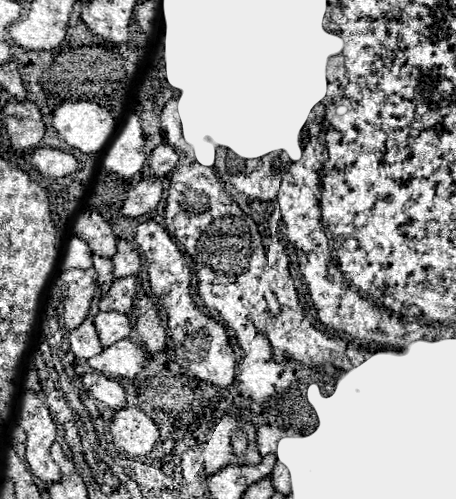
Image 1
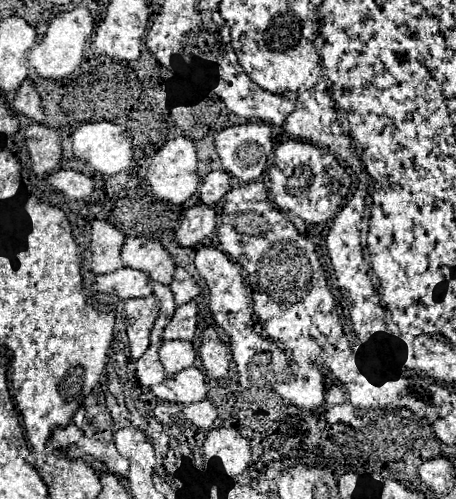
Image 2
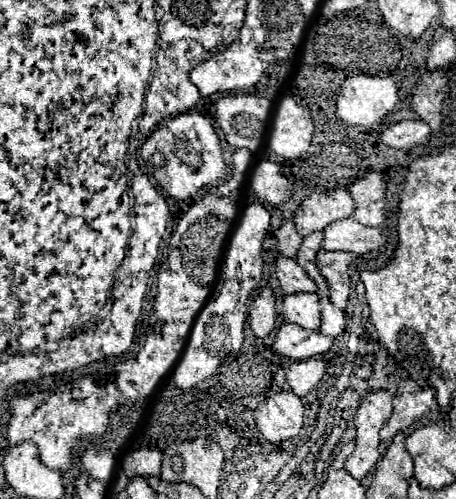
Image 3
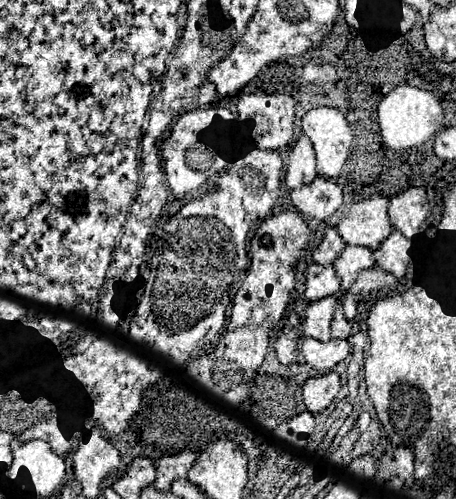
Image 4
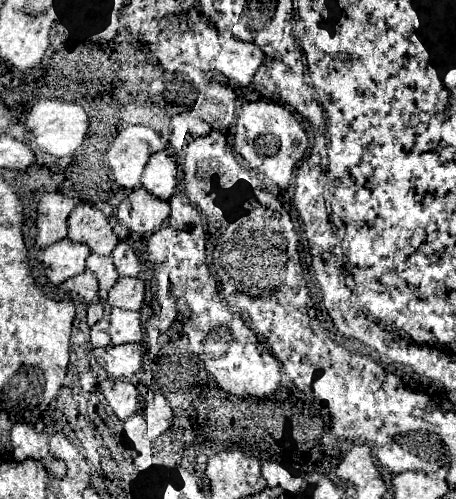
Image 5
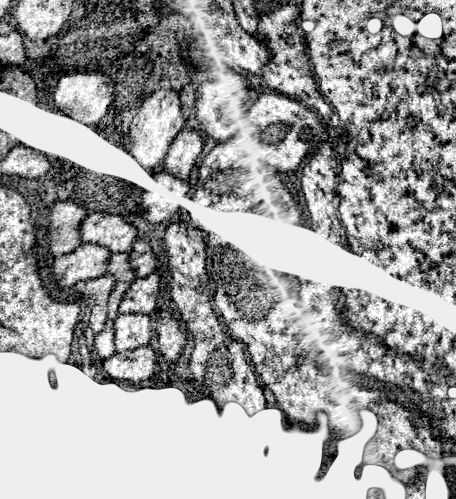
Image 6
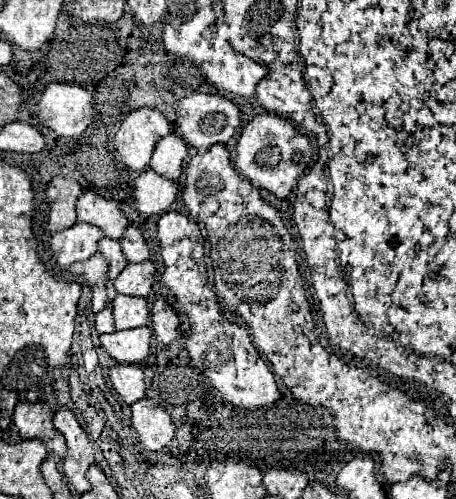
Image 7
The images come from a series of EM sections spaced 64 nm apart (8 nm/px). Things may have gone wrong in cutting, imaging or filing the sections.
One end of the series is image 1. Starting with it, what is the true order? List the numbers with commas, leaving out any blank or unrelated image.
1, 2, 3, 6, 7, 5, 4

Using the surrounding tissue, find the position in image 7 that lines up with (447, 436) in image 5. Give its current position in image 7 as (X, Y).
(444, 451)

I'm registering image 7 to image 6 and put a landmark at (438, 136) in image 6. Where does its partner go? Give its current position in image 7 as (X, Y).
(437, 153)

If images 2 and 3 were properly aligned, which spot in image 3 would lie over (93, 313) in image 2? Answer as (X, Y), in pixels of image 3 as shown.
(380, 264)

